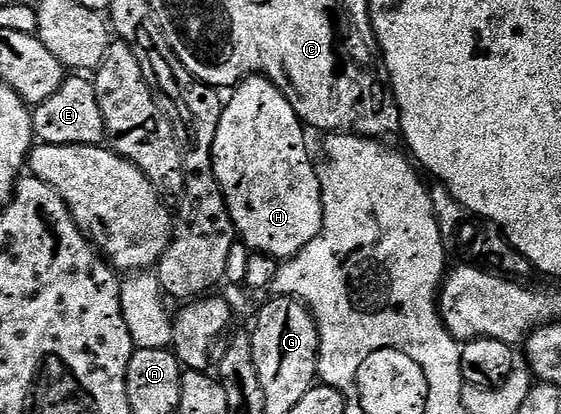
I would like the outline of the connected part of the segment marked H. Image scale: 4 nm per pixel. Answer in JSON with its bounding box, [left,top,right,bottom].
[212,75,324,263]

